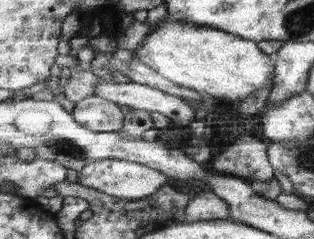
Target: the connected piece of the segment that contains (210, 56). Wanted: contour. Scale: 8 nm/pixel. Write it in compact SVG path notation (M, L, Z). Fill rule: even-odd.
M162 19L145 35L140 45L133 51L133 56L169 81L198 91L211 101L243 101L253 92L265 88L269 80L275 81L276 67L273 55L261 51L258 42L243 39L241 36L221 31L214 26L200 26L193 22Z

